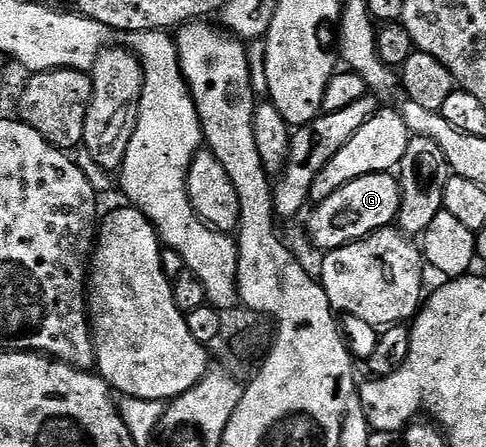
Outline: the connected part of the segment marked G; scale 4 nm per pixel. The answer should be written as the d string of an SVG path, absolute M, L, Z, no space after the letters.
M376 172L355 182L347 182L343 190L335 190L331 198L313 204L309 216L309 240L322 253L347 246L353 240L361 240L381 228L390 227L396 221L401 201L401 181L393 172Z

